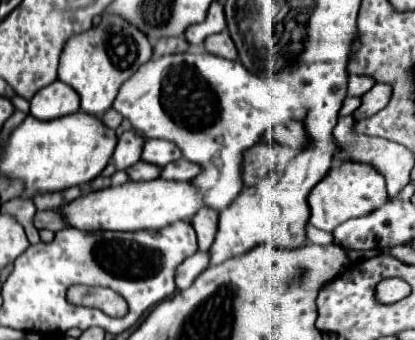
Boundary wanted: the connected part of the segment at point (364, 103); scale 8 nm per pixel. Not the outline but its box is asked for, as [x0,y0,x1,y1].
[353,83,391,121]

